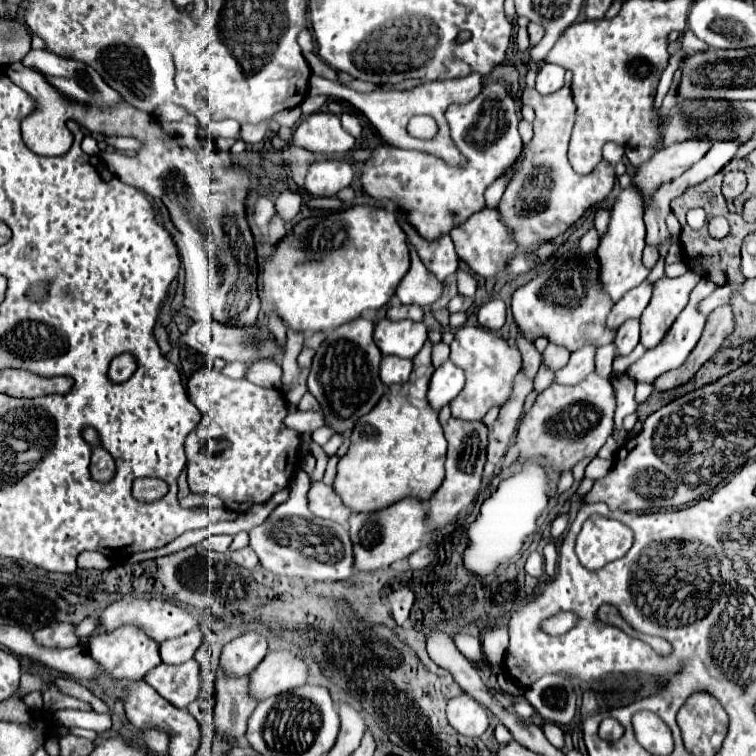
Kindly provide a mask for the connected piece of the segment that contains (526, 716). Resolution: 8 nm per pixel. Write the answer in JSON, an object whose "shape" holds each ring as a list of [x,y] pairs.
{"shape":[[[518,700],[516,704],[514,704],[514,710],[516,710],[516,714],[522,718],[522,720],[530,720],[532,718],[532,714],[534,714],[534,708],[532,708],[532,704],[528,702],[528,700]]]}

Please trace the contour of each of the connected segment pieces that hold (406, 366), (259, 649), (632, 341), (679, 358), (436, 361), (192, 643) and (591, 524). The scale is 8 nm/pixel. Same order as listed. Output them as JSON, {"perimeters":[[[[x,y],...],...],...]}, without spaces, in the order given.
{"perimeters":[[[[382,356],[382,362],[380,362],[380,380],[386,386],[408,382],[410,372],[412,372],[412,362],[410,360],[398,358],[398,356]]],[[[256,632],[234,638],[222,648],[220,670],[226,676],[248,676],[266,656],[266,638]]],[[[628,320],[616,330],[614,346],[616,346],[616,356],[628,356],[640,340],[640,322],[638,320]]],[[[702,280],[702,282],[692,290],[688,306],[686,306],[686,308],[684,308],[684,312],[676,318],[676,322],[672,324],[672,328],[666,332],[664,340],[662,340],[656,348],[646,350],[646,354],[644,354],[640,360],[636,360],[632,366],[628,366],[626,376],[628,376],[630,380],[634,380],[636,384],[638,384],[638,382],[654,384],[654,380],[656,380],[658,376],[662,376],[662,374],[664,374],[664,372],[668,372],[668,370],[678,368],[678,366],[686,360],[686,356],[692,352],[692,348],[694,348],[694,346],[696,346],[696,342],[700,340],[700,334],[702,334],[704,324],[706,324],[706,316],[700,316],[700,312],[698,312],[698,308],[696,308],[696,306],[698,306],[698,302],[700,302],[702,298],[706,298],[706,296],[708,296],[708,294],[712,294],[714,290],[716,290],[716,284],[710,284],[708,280]]],[[[438,342],[432,348],[432,364],[434,364],[434,368],[438,368],[440,364],[444,364],[444,360],[448,360],[448,354],[450,354],[450,346],[444,344],[444,342]]],[[[198,628],[192,632],[186,632],[184,636],[178,636],[176,640],[166,640],[160,646],[160,656],[164,664],[184,664],[194,658],[194,652],[202,644],[202,634]]],[[[592,516],[577,536],[575,552],[588,570],[598,570],[608,562],[622,558],[634,542],[630,528],[616,520]]]]}

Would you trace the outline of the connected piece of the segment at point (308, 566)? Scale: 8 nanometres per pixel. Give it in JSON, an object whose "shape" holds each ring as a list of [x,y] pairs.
{"shape":[[[298,470],[292,480],[288,502],[276,506],[264,524],[250,530],[250,546],[258,554],[260,564],[278,576],[312,582],[346,580],[354,572],[354,552],[348,528],[314,516],[306,502],[308,488],[310,476]]]}

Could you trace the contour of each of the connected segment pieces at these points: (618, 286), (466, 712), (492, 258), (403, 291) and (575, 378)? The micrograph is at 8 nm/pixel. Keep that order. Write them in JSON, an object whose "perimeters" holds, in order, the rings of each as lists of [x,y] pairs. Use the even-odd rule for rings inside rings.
{"perimeters":[[[[630,186],[620,196],[610,216],[610,226],[606,236],[600,240],[598,246],[598,260],[600,260],[600,288],[610,296],[616,304],[628,290],[642,284],[648,276],[648,268],[642,264],[642,248],[644,248],[644,230],[642,230],[642,198]]],[[[468,694],[448,700],[446,718],[458,734],[470,736],[470,738],[482,736],[488,728],[488,710],[484,706],[480,706]]],[[[484,206],[476,214],[472,214],[464,224],[452,228],[450,238],[454,240],[460,260],[466,262],[470,266],[470,270],[474,270],[476,274],[480,274],[484,278],[492,278],[498,270],[502,270],[506,266],[508,256],[516,250],[516,242],[512,240],[508,228],[504,228],[504,224],[500,224],[498,212],[488,206]]],[[[412,256],[410,270],[402,278],[396,294],[402,304],[428,306],[442,296],[442,290],[444,290],[444,282],[432,276],[432,272],[428,272],[424,264],[420,264],[420,258]]],[[[580,348],[580,350],[572,352],[570,362],[562,370],[556,372],[554,382],[564,384],[564,386],[582,382],[594,370],[594,352],[596,352],[596,348]]]]}

